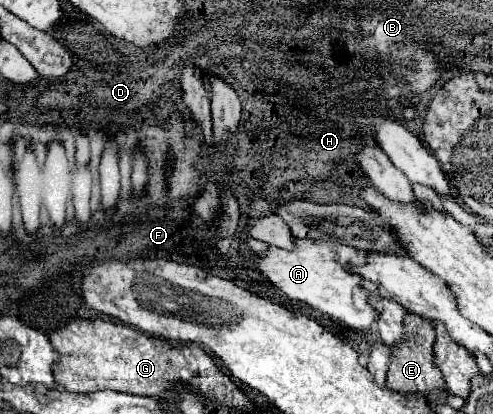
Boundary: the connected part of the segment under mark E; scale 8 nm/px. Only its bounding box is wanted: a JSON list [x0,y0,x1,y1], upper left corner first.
[386,312,446,398]

